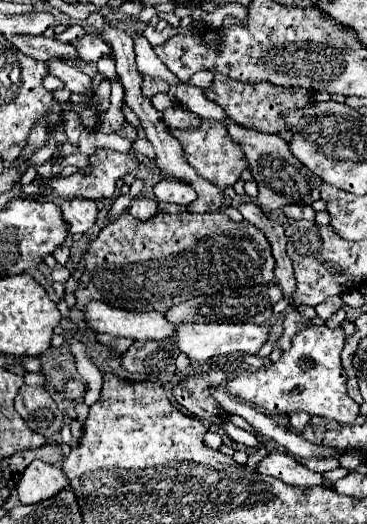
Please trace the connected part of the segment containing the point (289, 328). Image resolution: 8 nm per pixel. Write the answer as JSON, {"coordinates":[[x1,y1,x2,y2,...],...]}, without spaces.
{"coordinates":[[294,309,294,311,290,311,288,315,286,315,286,319,284,319,284,331,282,331,282,337,280,337,280,349,284,351,284,349,288,349,290,345,290,339,292,339,292,335,300,329,300,327,306,327,306,325,310,325,306,319,302,319,302,315]]}

